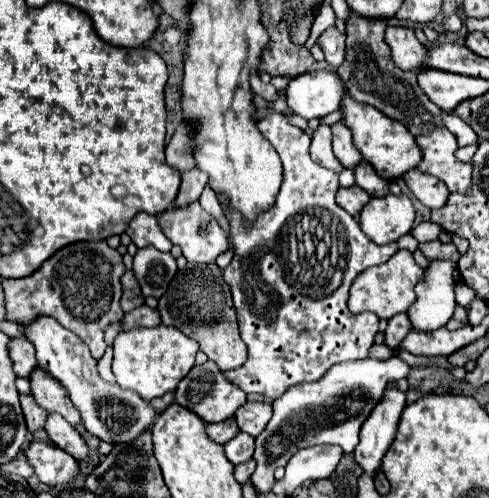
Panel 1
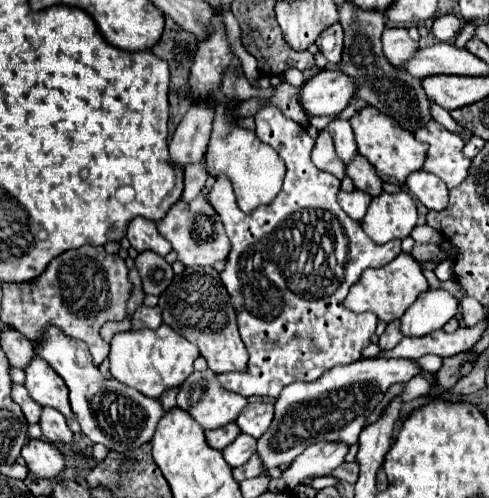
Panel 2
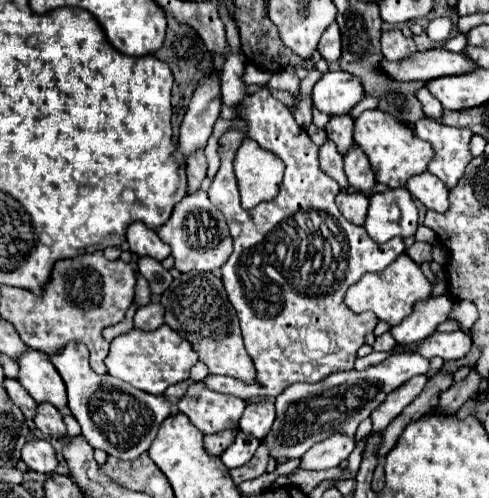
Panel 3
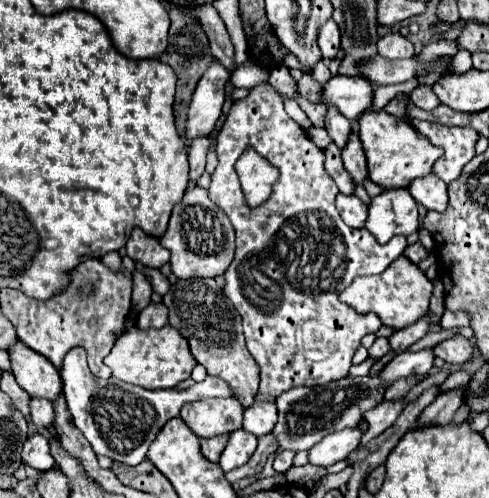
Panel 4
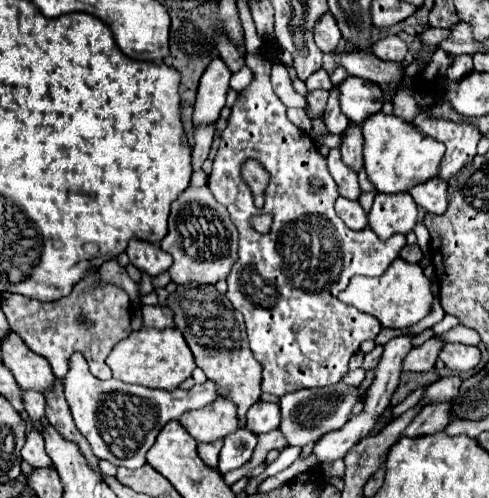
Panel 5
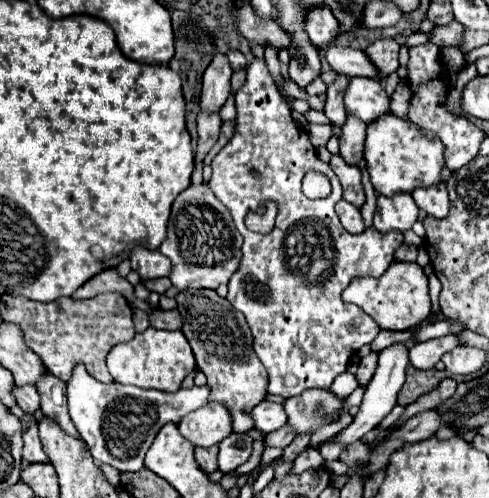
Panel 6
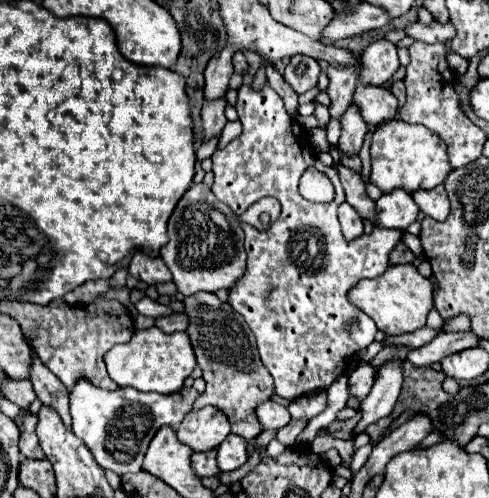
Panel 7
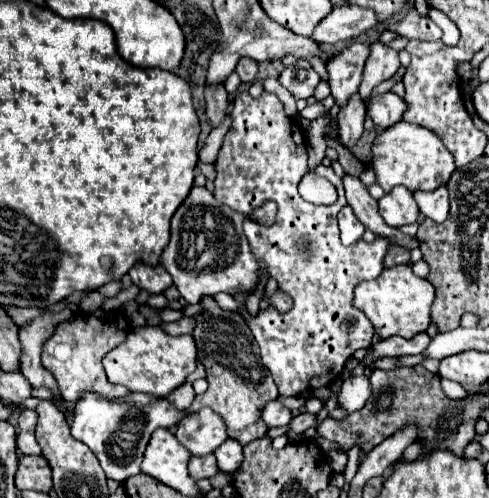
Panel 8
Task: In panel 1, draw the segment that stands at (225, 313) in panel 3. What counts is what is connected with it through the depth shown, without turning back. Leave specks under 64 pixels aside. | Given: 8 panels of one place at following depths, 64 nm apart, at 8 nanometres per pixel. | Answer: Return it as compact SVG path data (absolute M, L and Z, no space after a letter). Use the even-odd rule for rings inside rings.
M190 264L186 270L180 270L158 300L158 312L162 324L174 326L188 338L196 340L208 360L216 362L222 372L240 368L246 362L246 344L238 332L232 294L216 264Z

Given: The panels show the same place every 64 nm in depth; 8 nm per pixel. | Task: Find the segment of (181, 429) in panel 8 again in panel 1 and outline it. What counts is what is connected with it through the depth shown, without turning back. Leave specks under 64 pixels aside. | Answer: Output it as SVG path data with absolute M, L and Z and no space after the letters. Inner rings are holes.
M206 362L202 366L194 366L192 372L188 372L188 376L178 384L174 400L176 400L176 404L198 414L206 424L212 424L212 422L232 418L236 414L236 410L246 402L246 392L236 388L234 384L230 384L224 378L224 374L216 368L214 362Z

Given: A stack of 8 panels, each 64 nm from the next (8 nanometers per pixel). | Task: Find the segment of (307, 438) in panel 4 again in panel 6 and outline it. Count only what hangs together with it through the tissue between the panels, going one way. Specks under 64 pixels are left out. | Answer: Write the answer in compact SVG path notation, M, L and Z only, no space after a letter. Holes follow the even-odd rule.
M446 334L428 342L416 344L408 352L410 364L414 364L418 370L428 370L432 368L446 352L452 352L452 348L462 346L462 340L456 334ZM314 388L314 390L302 392L300 396L288 398L284 402L284 408L288 414L288 424L296 428L296 434L304 434L308 430L316 432L320 426L330 424L326 416L334 412L340 414L344 408L344 402L340 402L330 390Z

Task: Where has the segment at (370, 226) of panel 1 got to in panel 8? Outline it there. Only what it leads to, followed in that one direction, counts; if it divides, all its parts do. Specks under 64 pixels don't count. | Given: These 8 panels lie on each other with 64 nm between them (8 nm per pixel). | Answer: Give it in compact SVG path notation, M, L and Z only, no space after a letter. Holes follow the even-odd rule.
M396 186L392 192L384 194L378 200L378 208L380 208L380 216L384 218L384 222L394 228L416 222L420 214L412 192L404 186Z

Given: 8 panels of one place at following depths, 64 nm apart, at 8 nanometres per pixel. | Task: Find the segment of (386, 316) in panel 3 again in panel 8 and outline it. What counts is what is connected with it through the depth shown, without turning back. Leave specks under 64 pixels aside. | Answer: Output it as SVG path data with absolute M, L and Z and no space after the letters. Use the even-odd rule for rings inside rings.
M410 266L386 268L380 272L378 278L362 282L354 294L356 294L354 306L366 314L380 340L386 340L390 336L414 338L416 334L426 332L430 324L430 306L434 300L434 288L428 280L414 276Z

